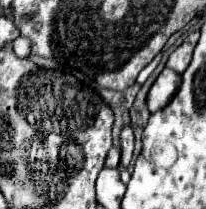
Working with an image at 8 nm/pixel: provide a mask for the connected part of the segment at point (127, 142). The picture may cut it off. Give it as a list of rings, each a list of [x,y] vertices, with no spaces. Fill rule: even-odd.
[[[127,124],[121,128],[121,164],[127,166],[133,156],[133,128]]]

